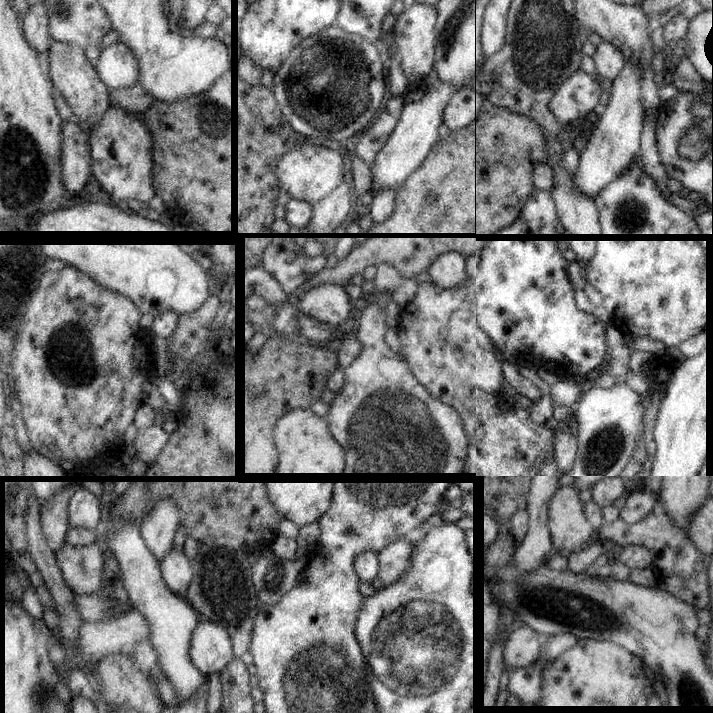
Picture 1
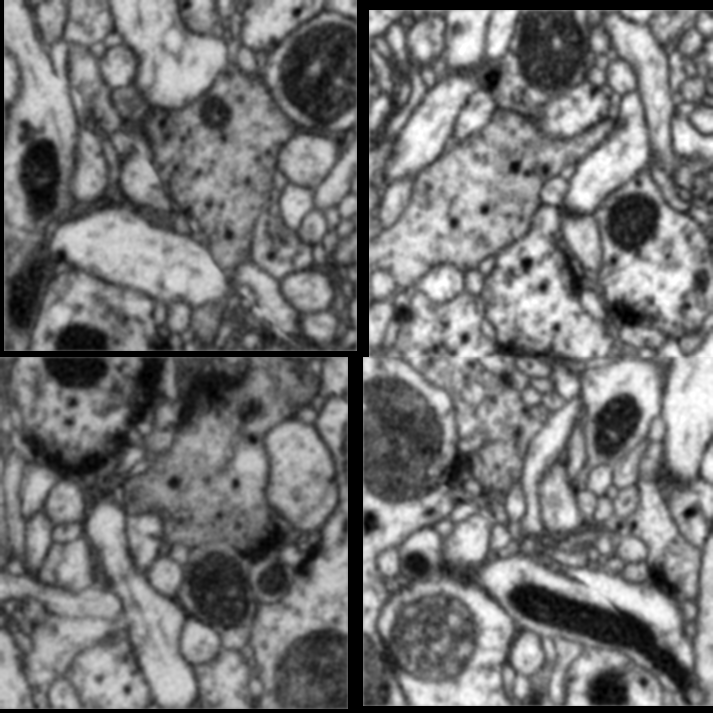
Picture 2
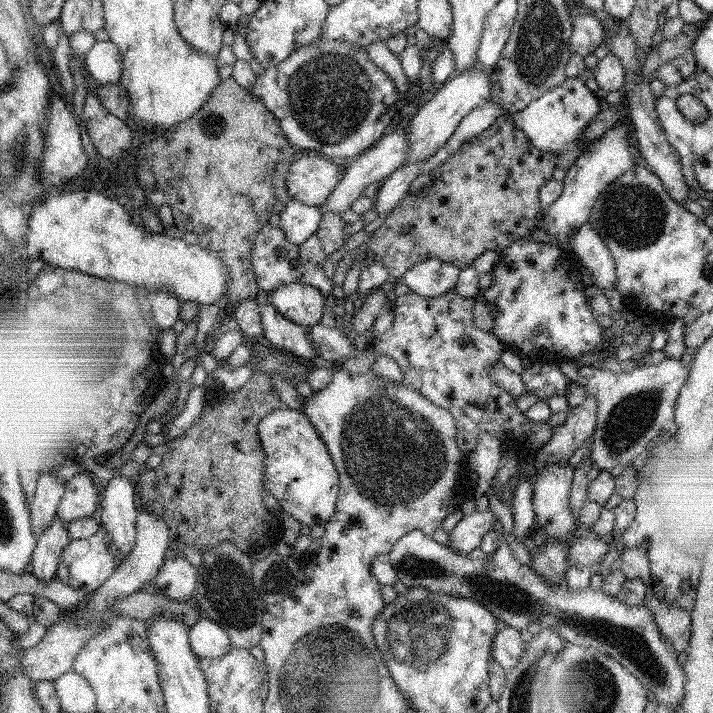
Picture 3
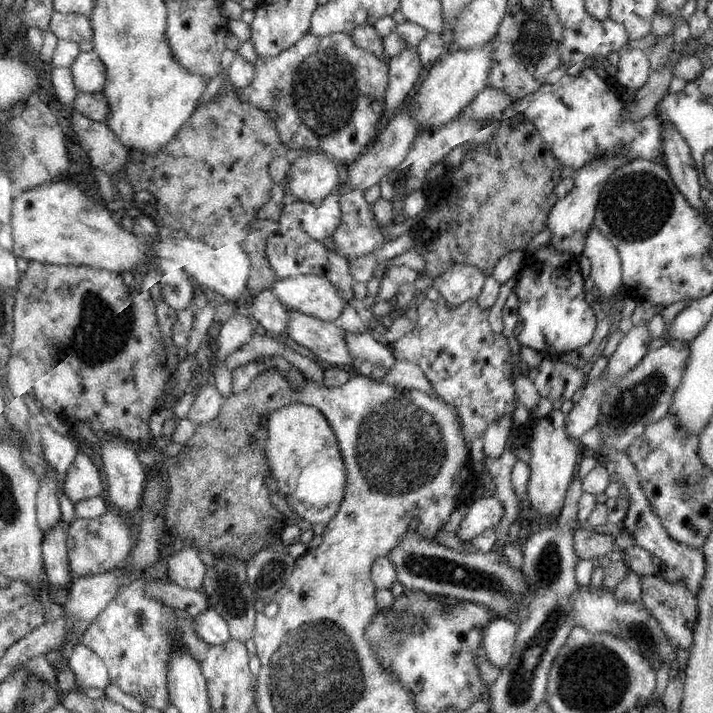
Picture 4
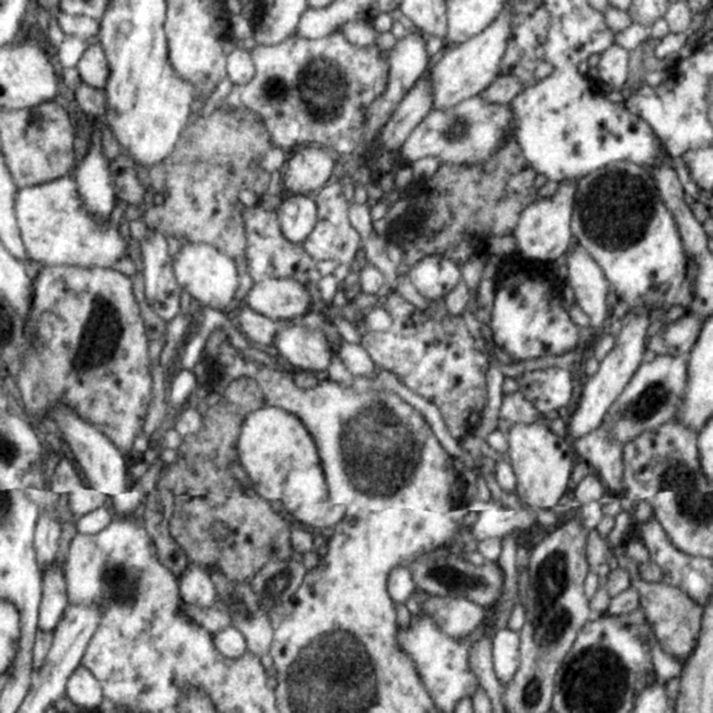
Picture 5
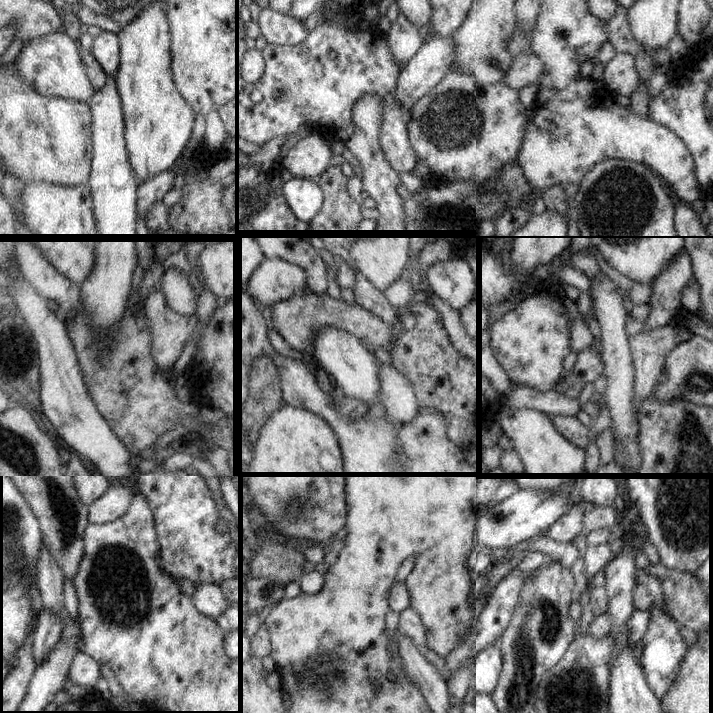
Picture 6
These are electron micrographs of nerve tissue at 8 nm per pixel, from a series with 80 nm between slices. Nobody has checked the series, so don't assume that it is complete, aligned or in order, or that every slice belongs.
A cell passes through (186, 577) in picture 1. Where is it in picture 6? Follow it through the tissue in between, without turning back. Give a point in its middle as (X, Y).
(209, 598)

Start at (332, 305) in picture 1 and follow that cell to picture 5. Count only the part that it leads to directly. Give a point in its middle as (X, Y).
(282, 299)

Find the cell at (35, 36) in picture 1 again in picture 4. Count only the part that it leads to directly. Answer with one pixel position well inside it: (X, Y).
(40, 3)

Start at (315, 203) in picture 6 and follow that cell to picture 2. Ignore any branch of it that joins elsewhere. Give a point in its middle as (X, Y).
(295, 203)

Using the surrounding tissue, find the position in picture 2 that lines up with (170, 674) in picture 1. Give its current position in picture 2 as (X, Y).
(155, 671)

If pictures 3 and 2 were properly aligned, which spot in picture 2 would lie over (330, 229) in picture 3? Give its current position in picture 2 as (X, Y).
(330, 211)

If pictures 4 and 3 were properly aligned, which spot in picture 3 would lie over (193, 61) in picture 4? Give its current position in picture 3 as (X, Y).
(197, 55)

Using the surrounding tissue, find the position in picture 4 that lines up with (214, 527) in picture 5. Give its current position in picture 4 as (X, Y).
(212, 518)

